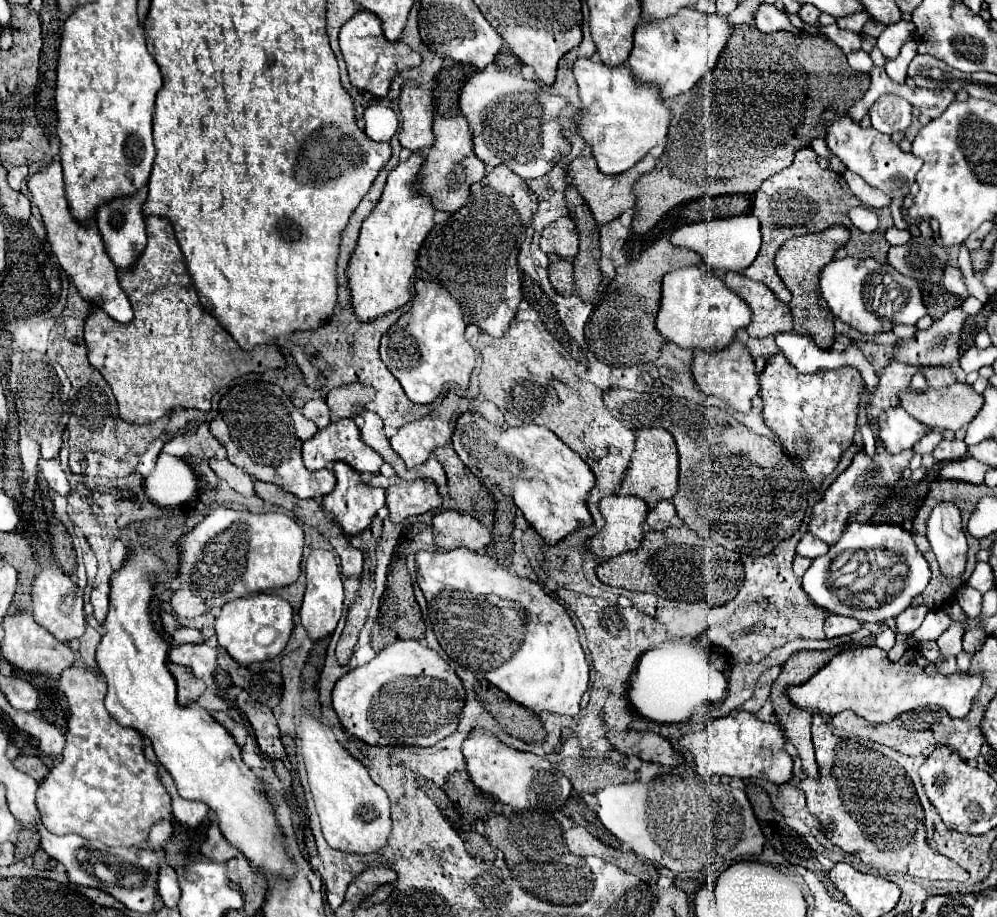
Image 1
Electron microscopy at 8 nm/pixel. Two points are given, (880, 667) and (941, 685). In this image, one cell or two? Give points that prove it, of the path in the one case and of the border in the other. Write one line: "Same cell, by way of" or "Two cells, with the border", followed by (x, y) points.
Same cell, by way of (887, 671), (903, 691)

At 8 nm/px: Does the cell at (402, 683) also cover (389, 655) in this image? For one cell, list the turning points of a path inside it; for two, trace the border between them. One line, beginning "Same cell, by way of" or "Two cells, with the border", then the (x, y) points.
Same cell, by way of (396, 669)

